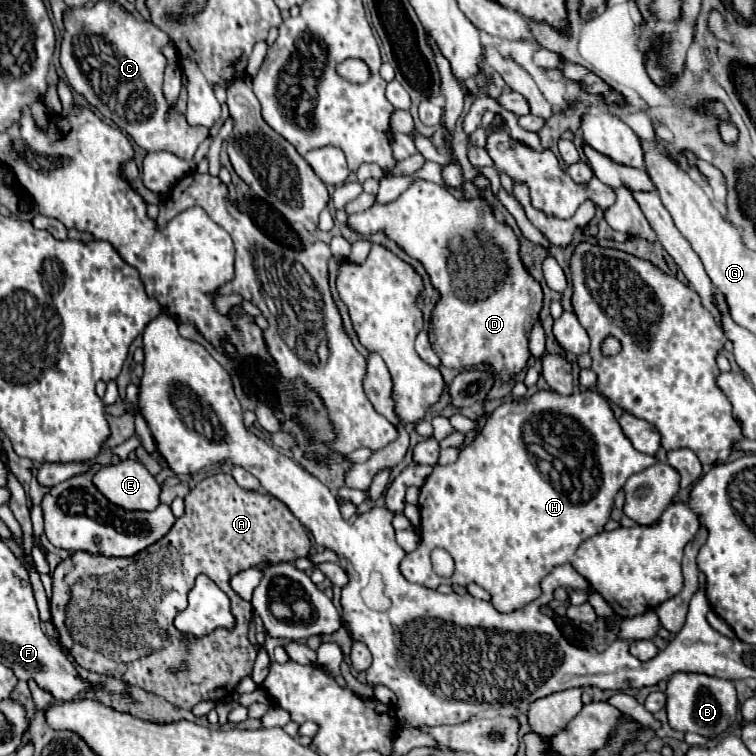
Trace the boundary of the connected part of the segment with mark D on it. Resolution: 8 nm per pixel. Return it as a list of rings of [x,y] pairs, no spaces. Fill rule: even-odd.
[[[416,179],[398,199],[350,215],[346,225],[362,237],[382,231],[424,265],[440,293],[428,337],[444,367],[468,369],[488,363],[506,379],[524,369],[530,357],[528,335],[542,309],[542,287],[522,265],[514,229],[496,219],[488,201],[458,199],[442,185]]]

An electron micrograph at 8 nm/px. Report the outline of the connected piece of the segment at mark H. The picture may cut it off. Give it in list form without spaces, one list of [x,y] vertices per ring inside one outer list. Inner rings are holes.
[[[538,391],[530,397],[524,397],[524,399],[518,399],[518,401],[510,401],[510,403],[504,403],[500,405],[486,421],[484,429],[480,431],[480,435],[462,449],[460,457],[450,463],[450,465],[434,465],[432,473],[426,477],[424,485],[420,487],[420,499],[418,499],[418,509],[420,509],[420,545],[416,547],[416,551],[408,553],[402,563],[400,563],[400,573],[410,581],[410,583],[418,583],[418,585],[424,585],[424,587],[430,587],[430,589],[436,589],[440,583],[446,583],[446,585],[460,585],[460,587],[466,587],[468,583],[476,583],[480,585],[482,589],[486,589],[490,595],[492,595],[492,605],[496,607],[496,611],[500,613],[512,613],[516,609],[522,609],[524,605],[532,603],[534,599],[540,597],[540,581],[556,567],[556,565],[564,565],[564,563],[570,563],[576,549],[590,537],[598,535],[604,531],[604,525],[608,523],[610,519],[610,513],[612,513],[612,507],[614,507],[614,495],[618,493],[618,489],[624,487],[626,479],[634,473],[640,473],[644,471],[648,465],[654,465],[656,459],[652,455],[644,455],[640,451],[636,451],[632,447],[632,443],[628,441],[628,437],[622,433],[608,401],[596,393],[596,391],[584,391],[584,393],[574,393],[574,395],[558,395],[554,391]],[[436,547],[442,547],[446,549],[454,563],[456,563],[456,569],[454,569],[454,575],[450,579],[444,579],[444,577],[438,577],[432,569],[432,563],[430,563],[430,553],[432,549]]]

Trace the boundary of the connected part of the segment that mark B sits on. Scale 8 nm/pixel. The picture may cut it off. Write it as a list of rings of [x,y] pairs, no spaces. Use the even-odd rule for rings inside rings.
[[[680,671],[668,679],[666,697],[668,697],[666,711],[668,711],[668,721],[672,729],[692,731],[692,733],[712,737],[712,735],[722,735],[736,723],[738,699],[736,699],[736,689],[728,679],[710,677],[704,673]]]

